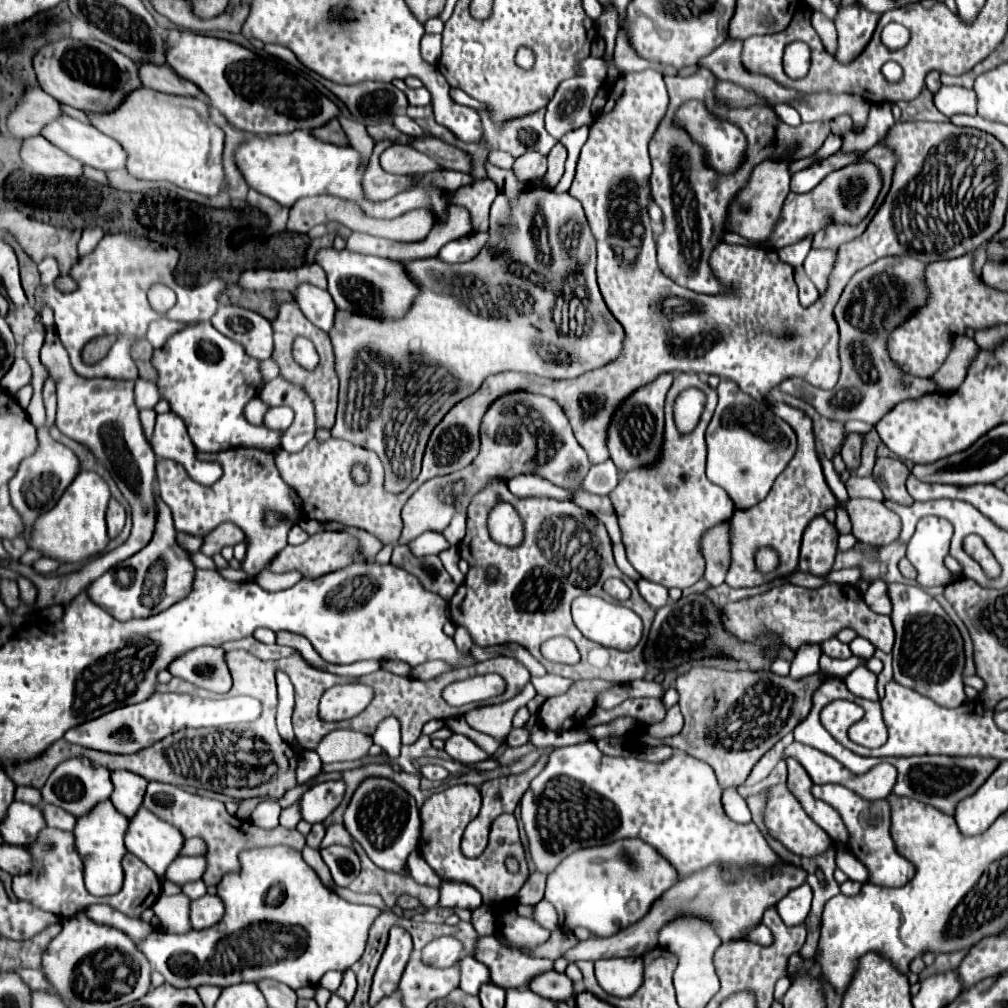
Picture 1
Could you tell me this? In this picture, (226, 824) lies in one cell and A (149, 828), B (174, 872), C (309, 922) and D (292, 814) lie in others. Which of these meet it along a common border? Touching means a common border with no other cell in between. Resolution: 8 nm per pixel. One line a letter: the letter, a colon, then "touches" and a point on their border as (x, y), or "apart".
A: touches (165, 820)
B: touches (206, 867)
C: touches (249, 850)
D: touches (286, 827)

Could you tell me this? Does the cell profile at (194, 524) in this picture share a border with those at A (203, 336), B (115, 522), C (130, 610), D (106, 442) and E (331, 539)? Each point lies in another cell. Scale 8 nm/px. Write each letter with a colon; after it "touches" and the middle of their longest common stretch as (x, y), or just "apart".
A: touches (236, 447)
B: apart
C: touches (170, 512)
D: touches (156, 479)
E: touches (275, 554)

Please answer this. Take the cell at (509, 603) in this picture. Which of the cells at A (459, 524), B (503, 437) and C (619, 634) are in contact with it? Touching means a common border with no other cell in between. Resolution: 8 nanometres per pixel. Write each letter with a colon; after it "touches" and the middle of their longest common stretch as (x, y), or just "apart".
A: touches (465, 530)
B: touches (482, 489)
C: touches (618, 649)

